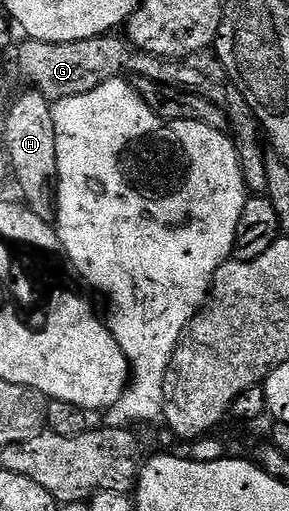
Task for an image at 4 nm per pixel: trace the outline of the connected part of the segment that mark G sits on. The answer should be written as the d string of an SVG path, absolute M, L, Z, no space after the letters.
M121 35L93 37L89 41L75 43L43 43L25 39L17 49L17 65L21 68L22 75L33 84L30 86L49 98L50 102L95 91L95 87L99 87L104 81L120 78L125 72L129 72L133 77L146 77L160 85L186 89L189 93L215 103L215 107L219 107L219 111L225 113L225 120L231 129L233 125L231 136L233 146L237 149L246 190L253 195L264 194L267 187L267 154L266 146L263 144L263 130L258 125L257 116L251 111L247 99L243 99L239 87L227 75L216 52L192 53L184 59L153 57L150 53L131 48L124 36L117 36Z

